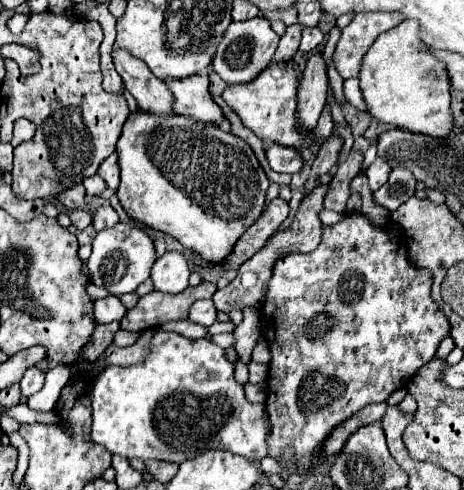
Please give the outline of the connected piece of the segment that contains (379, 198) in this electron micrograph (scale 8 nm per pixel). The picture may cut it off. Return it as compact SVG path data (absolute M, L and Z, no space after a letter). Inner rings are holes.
M394 167L390 179L378 191L374 191L374 199L388 211L396 211L404 201L414 195L414 185L416 179L406 167Z

